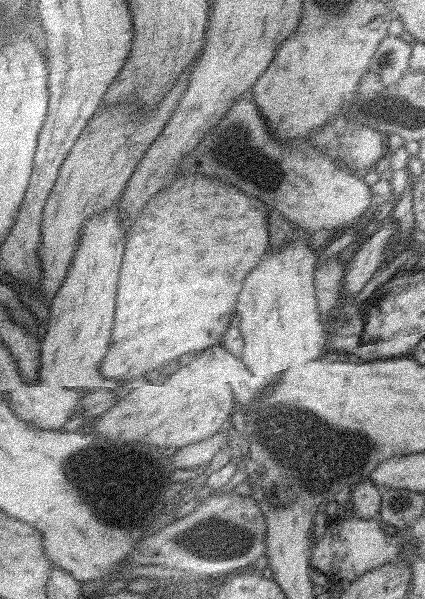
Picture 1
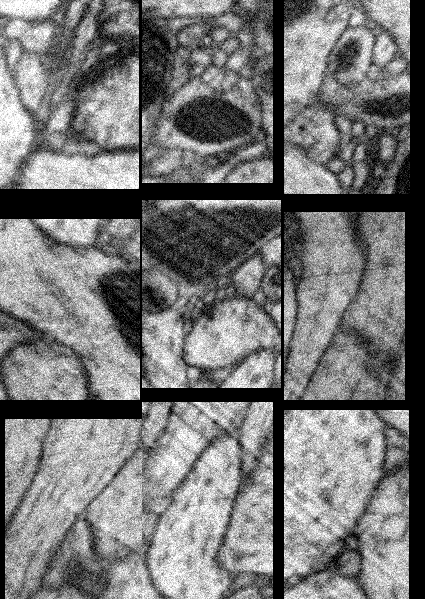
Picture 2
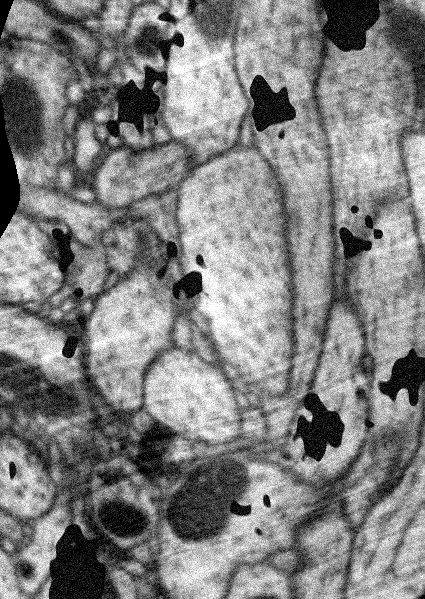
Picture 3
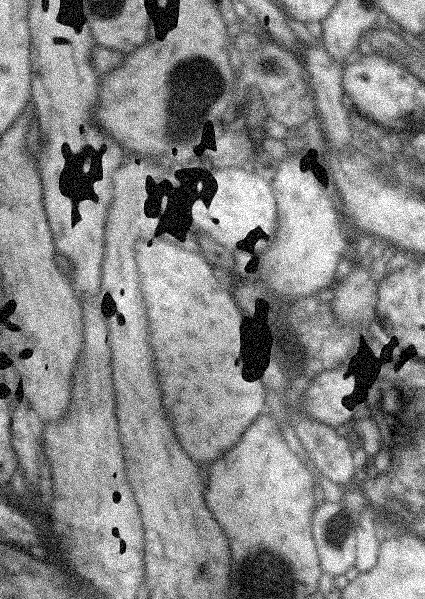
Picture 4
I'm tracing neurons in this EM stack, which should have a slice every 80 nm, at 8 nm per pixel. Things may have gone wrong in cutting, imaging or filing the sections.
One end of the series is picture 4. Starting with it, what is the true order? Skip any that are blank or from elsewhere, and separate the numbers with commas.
4, 3, 2, 1

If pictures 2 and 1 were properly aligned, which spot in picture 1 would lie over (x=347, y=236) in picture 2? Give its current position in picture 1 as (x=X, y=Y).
(x=105, y=28)

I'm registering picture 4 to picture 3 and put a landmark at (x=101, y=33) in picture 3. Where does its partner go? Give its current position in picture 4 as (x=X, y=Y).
(x=372, y=531)

